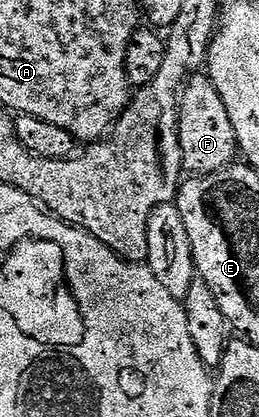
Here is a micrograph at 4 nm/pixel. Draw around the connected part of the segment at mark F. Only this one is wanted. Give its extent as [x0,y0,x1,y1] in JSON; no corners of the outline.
[179,72,240,175]

